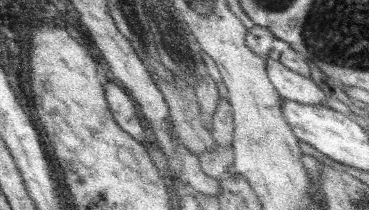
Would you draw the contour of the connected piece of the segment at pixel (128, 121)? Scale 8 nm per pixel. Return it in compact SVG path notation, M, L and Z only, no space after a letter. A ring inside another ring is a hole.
M104 81L104 86L109 109L118 126L132 136L134 140L144 142L146 140L146 130L144 130L140 116L138 116L138 107L136 107L135 100L124 87L106 81Z

